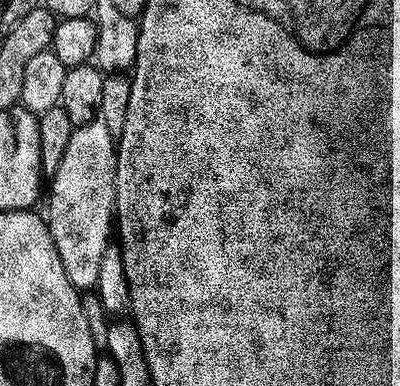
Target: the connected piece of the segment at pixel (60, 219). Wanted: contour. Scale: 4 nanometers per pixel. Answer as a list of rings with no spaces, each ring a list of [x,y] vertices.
[[[97,117],[93,121],[89,121],[85,125],[74,128],[69,137],[69,146],[65,148],[65,157],[61,157],[61,161],[53,169],[52,177],[49,179],[49,187],[51,183],[51,192],[46,192],[45,203],[47,199],[47,211],[45,210],[45,218],[47,220],[47,228],[53,237],[53,245],[57,245],[57,257],[61,257],[61,265],[65,265],[65,277],[69,277],[69,281],[74,287],[80,289],[91,289],[96,286],[98,281],[98,273],[100,272],[101,256],[104,254],[107,245],[110,242],[113,233],[113,220],[115,219],[115,157],[117,154],[117,141],[112,137],[109,130],[106,129],[105,121]]]

